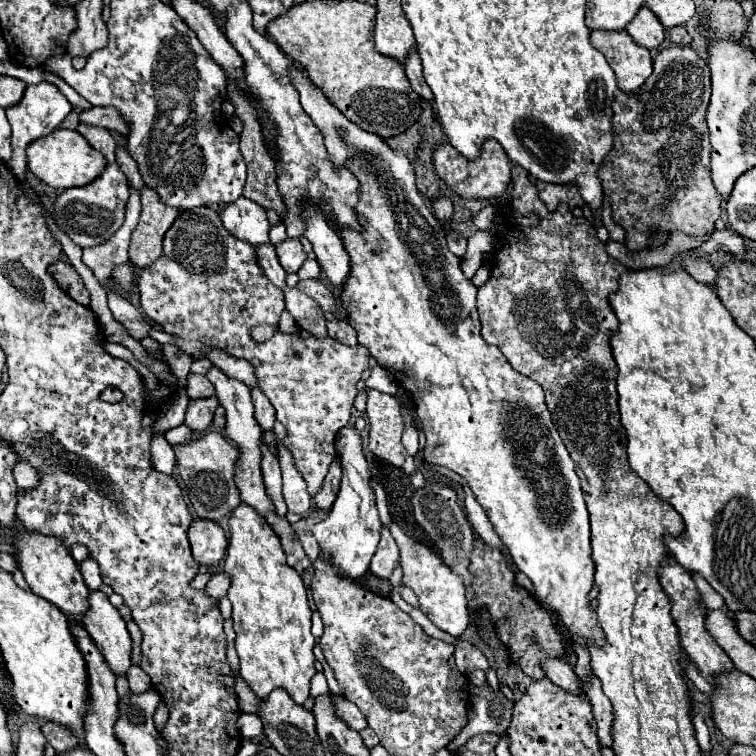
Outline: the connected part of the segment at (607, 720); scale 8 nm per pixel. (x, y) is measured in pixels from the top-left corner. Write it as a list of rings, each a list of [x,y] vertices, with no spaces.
[[[592,678],[590,684],[584,684],[584,692],[592,704],[592,712],[594,712],[594,718],[598,722],[598,740],[602,746],[608,746],[612,748],[612,704],[610,700],[604,696],[602,688],[600,688],[600,682],[598,678]]]

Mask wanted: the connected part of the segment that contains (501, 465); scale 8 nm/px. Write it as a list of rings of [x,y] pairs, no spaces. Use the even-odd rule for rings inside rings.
[[[296,62],[290,66],[290,82],[294,84],[294,88],[300,94],[300,104],[304,108],[304,112],[320,128],[320,132],[324,136],[324,144],[326,144],[328,156],[330,156],[334,168],[346,166],[346,162],[350,158],[348,168],[350,168],[350,172],[354,172],[354,176],[358,176],[358,182],[360,182],[360,188],[358,188],[360,190],[360,200],[358,200],[354,212],[356,212],[356,216],[360,220],[362,230],[338,228],[338,234],[340,234],[340,238],[344,242],[344,248],[346,248],[346,252],[350,256],[350,276],[346,278],[346,284],[342,286],[342,292],[338,294],[338,298],[342,300],[342,306],[344,306],[344,310],[348,314],[350,326],[354,326],[354,330],[358,332],[358,344],[366,346],[370,350],[372,358],[376,358],[378,366],[382,366],[390,374],[394,374],[394,378],[398,380],[398,384],[404,386],[410,392],[410,396],[414,398],[414,406],[416,406],[416,416],[418,416],[420,428],[422,428],[422,432],[426,436],[426,444],[424,444],[424,450],[422,450],[424,452],[424,458],[430,464],[444,466],[444,468],[456,472],[458,476],[462,476],[468,482],[468,486],[474,492],[478,504],[486,510],[486,516],[488,516],[488,520],[494,526],[494,532],[500,536],[500,540],[508,548],[514,564],[518,566],[520,572],[524,572],[530,578],[530,582],[534,584],[534,594],[548,608],[548,612],[552,612],[552,614],[556,614],[560,618],[562,628],[570,636],[570,640],[572,642],[580,642],[582,646],[588,646],[588,644],[604,646],[606,644],[604,632],[602,632],[602,628],[598,624],[598,618],[596,618],[596,612],[590,608],[590,600],[588,600],[588,592],[592,588],[592,576],[594,576],[594,562],[590,558],[592,550],[590,550],[588,510],[586,510],[586,504],[584,504],[584,498],[582,498],[580,478],[578,478],[578,474],[574,470],[574,462],[572,462],[568,450],[564,448],[564,444],[562,444],[562,440],[558,436],[556,426],[552,424],[550,412],[548,412],[548,408],[544,404],[544,392],[542,392],[542,388],[534,380],[530,380],[528,376],[512,370],[512,366],[508,364],[508,360],[504,358],[504,354],[496,346],[490,346],[488,342],[484,342],[484,338],[480,336],[480,320],[478,320],[478,312],[476,312],[476,288],[462,274],[462,270],[460,270],[460,258],[454,256],[448,250],[446,236],[444,236],[442,226],[438,224],[436,216],[430,212],[430,208],[426,206],[424,198],[416,190],[414,166],[410,164],[410,160],[406,158],[406,154],[394,152],[382,138],[378,138],[376,134],[370,134],[370,132],[362,130],[360,126],[352,124],[346,116],[342,116],[342,112],[338,112],[338,108],[334,108],[334,104],[330,104],[330,100],[324,96],[324,92],[316,84],[312,84],[312,80],[306,76],[306,72]]]

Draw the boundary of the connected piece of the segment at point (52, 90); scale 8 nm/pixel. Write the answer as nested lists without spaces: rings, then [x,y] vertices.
[[[40,82],[40,84],[32,84],[26,88],[22,100],[16,106],[10,106],[6,110],[6,118],[12,126],[12,160],[8,162],[10,168],[14,170],[14,174],[18,176],[18,180],[26,178],[26,148],[28,144],[32,144],[34,140],[48,136],[48,132],[54,132],[62,120],[72,112],[72,104],[64,98],[64,94],[48,82]]]

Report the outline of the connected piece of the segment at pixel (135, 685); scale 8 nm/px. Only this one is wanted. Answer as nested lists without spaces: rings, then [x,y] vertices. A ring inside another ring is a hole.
[[[130,666],[128,672],[126,672],[126,678],[128,678],[128,684],[130,684],[130,690],[134,692],[144,692],[148,688],[152,688],[150,684],[150,678],[140,670],[140,666]]]

